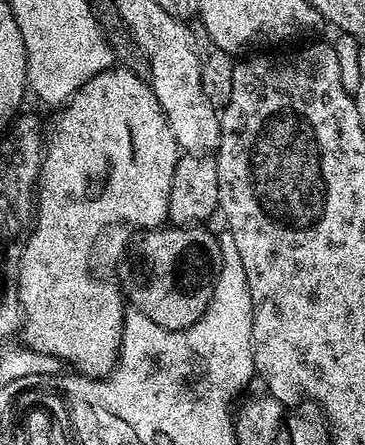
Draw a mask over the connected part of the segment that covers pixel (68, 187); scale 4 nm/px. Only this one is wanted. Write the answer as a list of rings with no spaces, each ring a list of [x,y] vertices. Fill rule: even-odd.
[[[124,67],[105,69],[95,75],[79,91],[73,94],[64,105],[56,110],[57,118],[53,121],[53,134],[48,134],[47,144],[43,149],[41,171],[35,178],[35,214],[37,218],[31,221],[31,228],[23,241],[21,258],[17,264],[17,298],[21,304],[23,324],[20,326],[21,337],[28,348],[43,351],[47,355],[55,355],[66,366],[74,365],[78,374],[89,379],[104,379],[113,372],[114,363],[121,347],[121,326],[123,324],[123,308],[121,309],[121,293],[117,290],[117,281],[113,278],[113,268],[125,249],[125,244],[133,237],[137,228],[141,231],[160,229],[169,221],[169,200],[171,199],[171,179],[175,179],[175,167],[179,156],[179,146],[171,127],[159,103],[153,94],[153,86],[144,77],[137,77]],[[105,313],[109,319],[109,329],[101,329],[101,333],[93,333],[93,329],[85,329],[85,317],[81,315]]]

